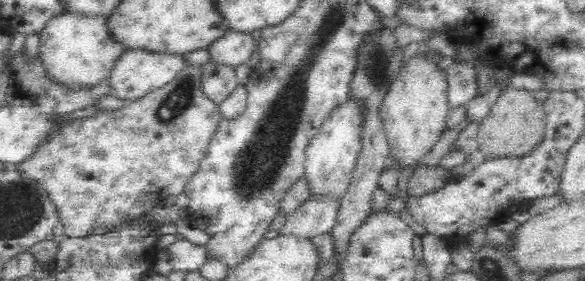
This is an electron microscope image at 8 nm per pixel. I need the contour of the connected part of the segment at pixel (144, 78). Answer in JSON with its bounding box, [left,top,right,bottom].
[107,48,186,100]

